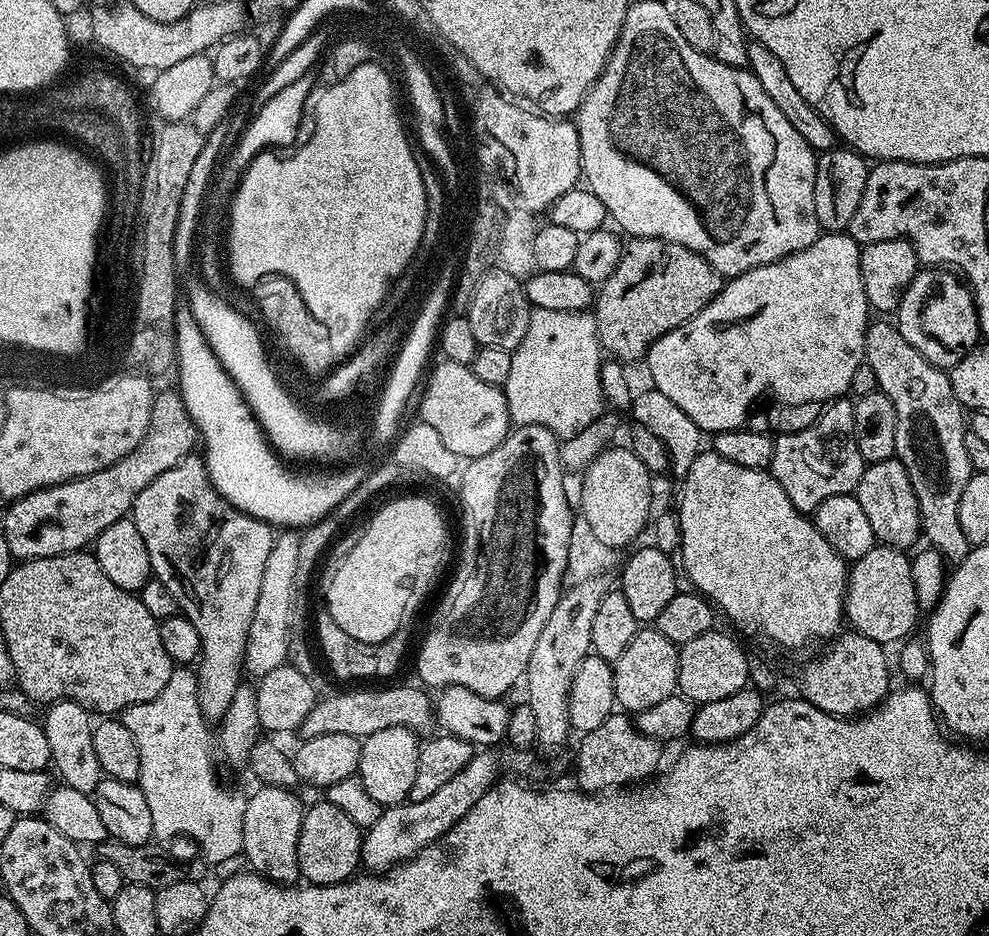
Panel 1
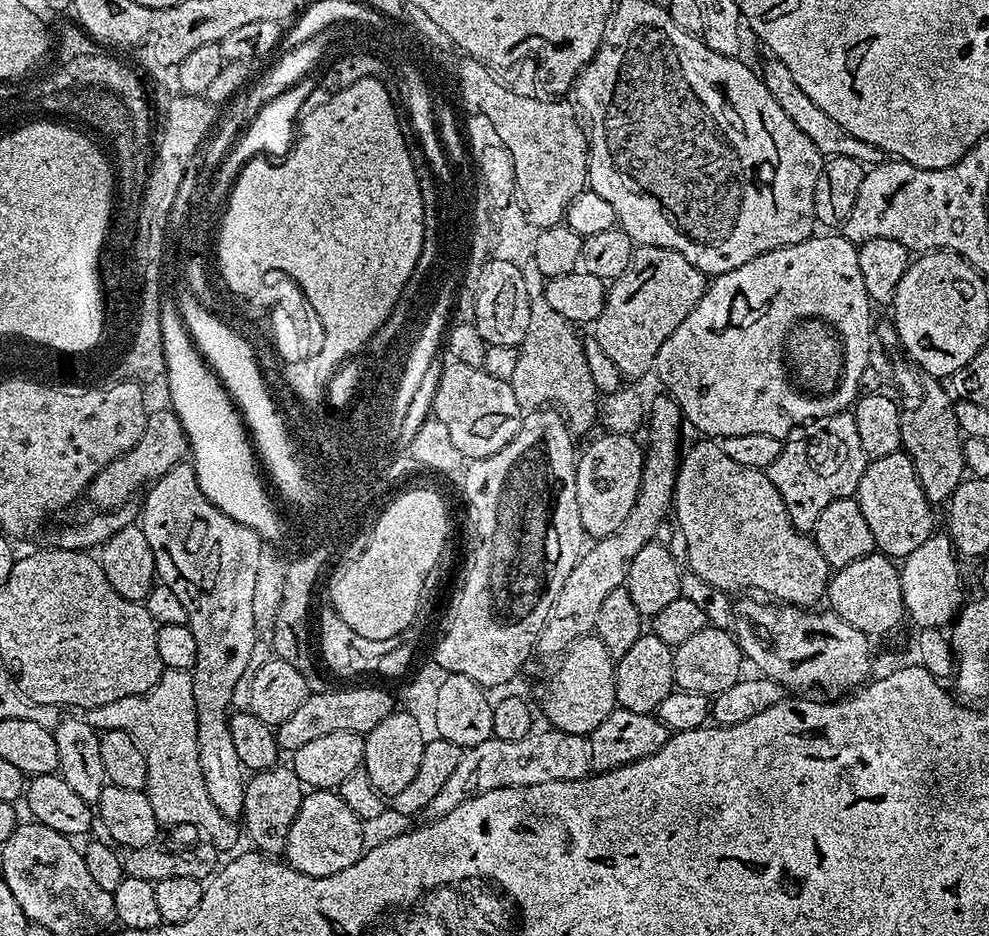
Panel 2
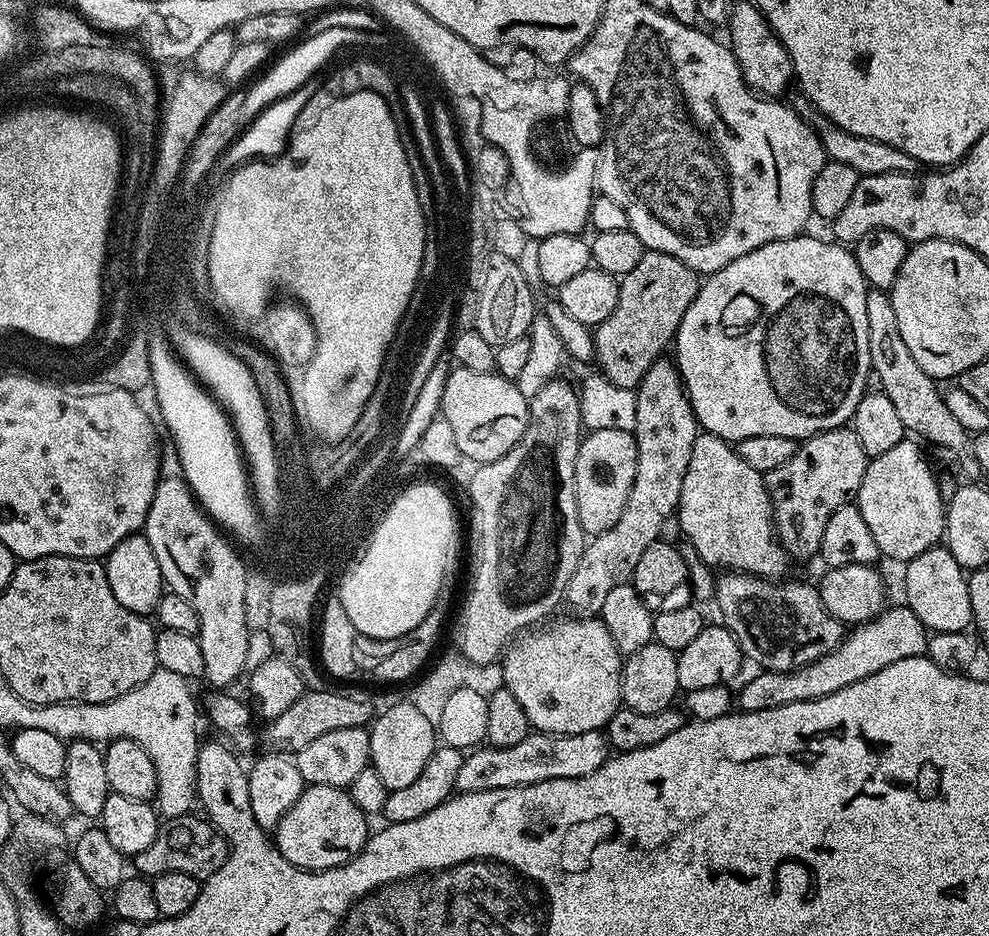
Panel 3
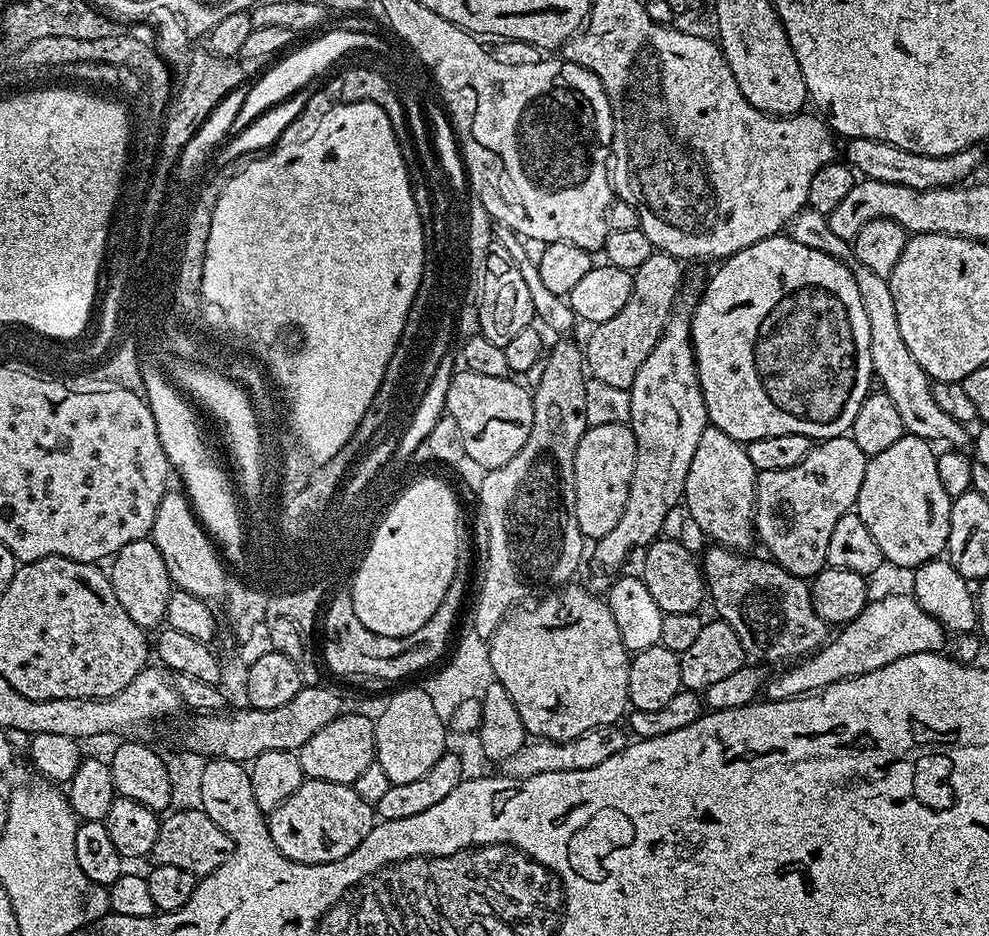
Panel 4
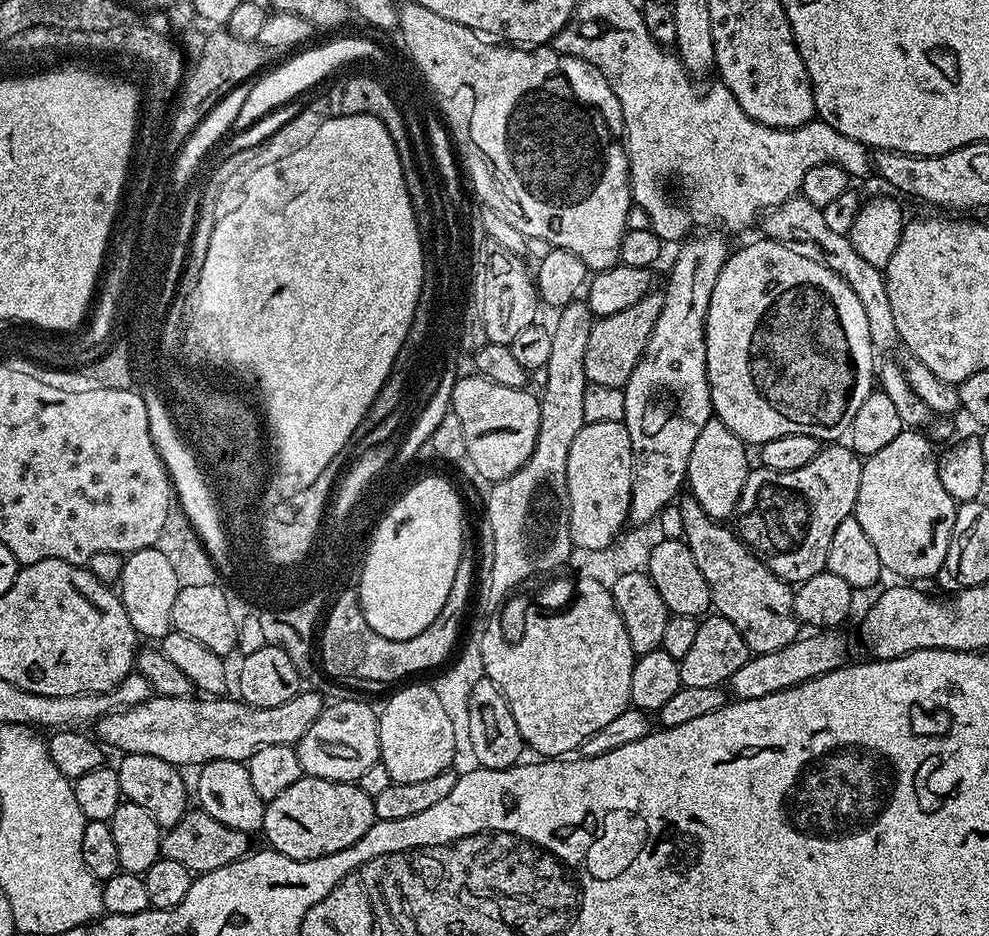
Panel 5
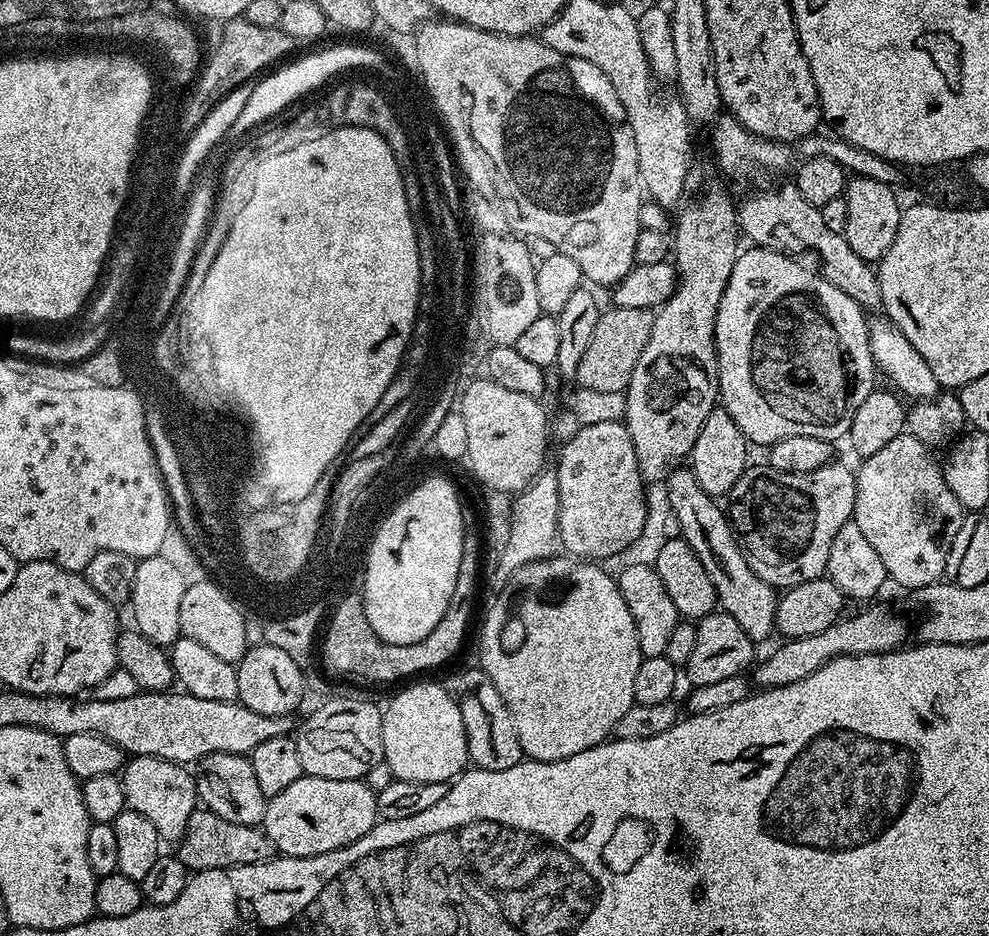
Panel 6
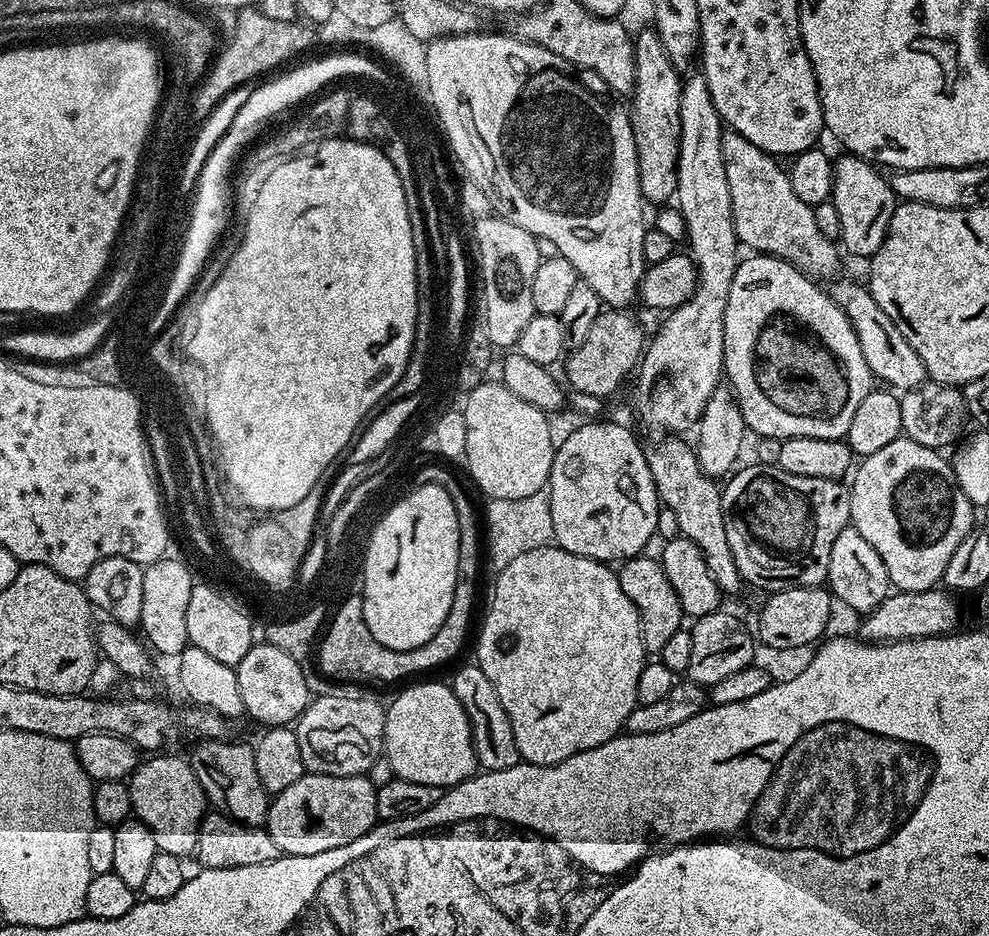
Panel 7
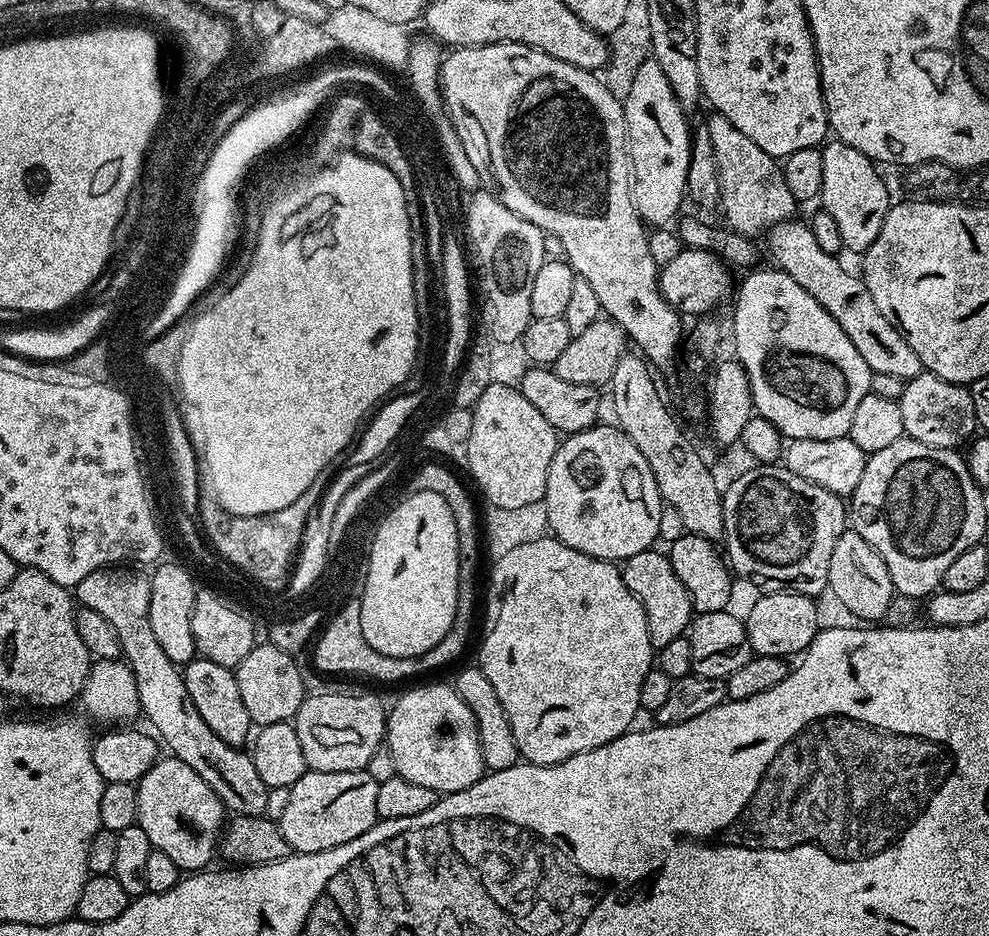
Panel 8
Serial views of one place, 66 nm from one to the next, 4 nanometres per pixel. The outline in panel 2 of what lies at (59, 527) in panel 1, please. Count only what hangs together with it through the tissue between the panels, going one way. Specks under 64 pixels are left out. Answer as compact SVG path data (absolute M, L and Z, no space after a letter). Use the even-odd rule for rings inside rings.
M163 406L157 412L147 413L142 438L134 442L130 450L126 450L114 462L107 464L103 470L92 479L86 493L87 499L92 499L93 509L120 510L136 491L139 493L145 486L162 479L174 466L185 463L190 449L188 439L182 430L182 424L173 414L171 407Z

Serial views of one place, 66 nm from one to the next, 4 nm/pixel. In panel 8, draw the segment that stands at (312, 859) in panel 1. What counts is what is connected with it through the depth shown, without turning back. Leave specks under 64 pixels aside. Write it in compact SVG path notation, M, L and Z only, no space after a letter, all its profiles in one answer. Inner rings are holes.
M367 770L359 772L304 772L287 789L284 809L278 815L282 838L296 854L321 852L342 842L354 842L378 823L378 784Z

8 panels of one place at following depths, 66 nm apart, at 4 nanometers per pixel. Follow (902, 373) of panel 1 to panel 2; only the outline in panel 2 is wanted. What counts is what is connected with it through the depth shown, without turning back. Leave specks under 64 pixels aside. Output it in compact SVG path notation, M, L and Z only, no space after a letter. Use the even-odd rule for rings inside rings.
M929 383L920 399L901 413L901 447L912 460L916 476L919 479L929 501L933 504L947 501L953 491L965 477L964 449L962 433L957 424L955 405L949 391L936 384Z

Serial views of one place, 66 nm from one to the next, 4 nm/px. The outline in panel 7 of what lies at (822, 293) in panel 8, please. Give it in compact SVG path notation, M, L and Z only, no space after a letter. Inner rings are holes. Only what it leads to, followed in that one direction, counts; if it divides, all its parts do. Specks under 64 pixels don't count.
M861 283L836 284L830 288L830 295L848 315L854 334L858 338L858 346L862 346L862 358L866 358L866 366L870 366L877 381L883 382L892 390L916 389L925 382L926 373L922 358L918 358L914 346L906 342L904 332L898 330L890 314L886 314L886 310L882 310L882 306L874 302L867 287Z

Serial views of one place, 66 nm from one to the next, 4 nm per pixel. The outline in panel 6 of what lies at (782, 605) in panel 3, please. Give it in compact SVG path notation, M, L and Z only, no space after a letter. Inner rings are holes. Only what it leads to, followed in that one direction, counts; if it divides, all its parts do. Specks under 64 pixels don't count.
M681 466L668 473L666 485L669 490L669 502L672 512L678 516L681 526L680 535L698 554L698 562L706 566L706 574L710 574L710 582L714 582L716 599L719 607L746 630L746 634L754 642L764 640L773 635L776 623L777 589L772 588L746 562L740 544L732 533L732 525L728 522L727 511L720 508L717 501L702 486L698 486L698 478L694 478L691 467Z

